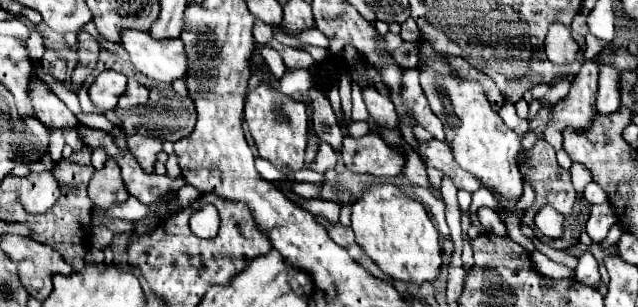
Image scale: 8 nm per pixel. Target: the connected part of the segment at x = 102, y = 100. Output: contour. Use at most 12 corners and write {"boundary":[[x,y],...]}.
{"boundary":[[115,70],[101,72],[89,86],[99,110],[113,110],[127,78]]}

